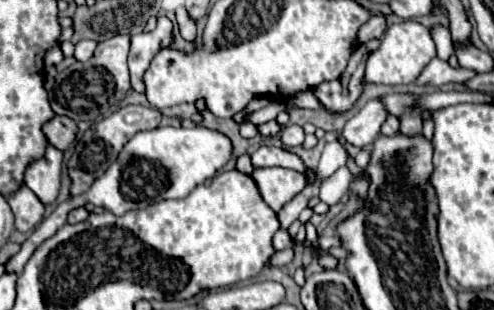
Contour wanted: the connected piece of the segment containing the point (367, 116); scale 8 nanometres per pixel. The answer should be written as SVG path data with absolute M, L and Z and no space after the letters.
M381 98L369 100L345 126L343 136L347 142L359 148L367 148L381 134L381 124L387 120L389 112L385 110Z

